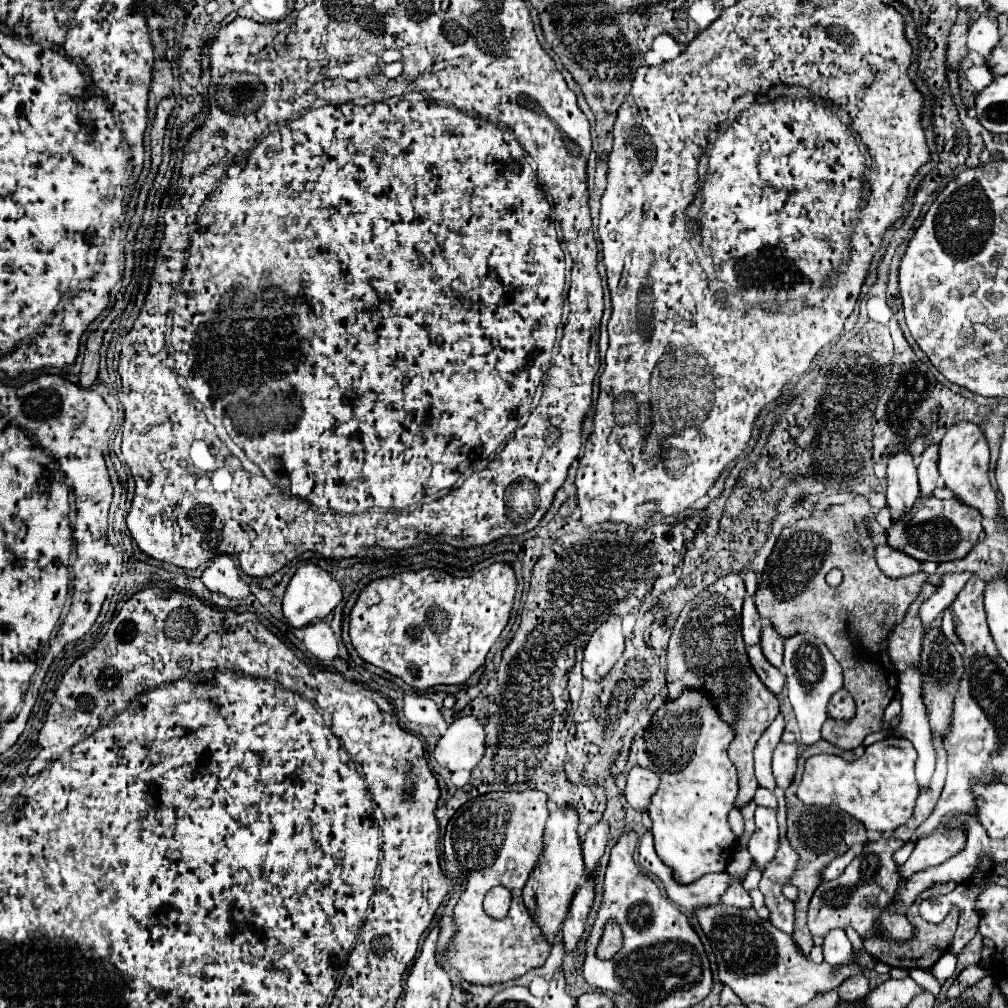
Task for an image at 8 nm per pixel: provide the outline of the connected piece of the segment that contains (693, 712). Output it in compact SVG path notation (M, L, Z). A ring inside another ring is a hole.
M683 692L679 700L667 700L655 710L649 726L645 728L645 748L649 754L649 768L659 776L659 788L651 796L649 818L653 822L651 832L655 838L657 856L663 864L675 870L675 880L681 884L691 884L705 874L723 872L731 850L737 846L737 836L729 828L727 816L735 808L737 796L737 772L727 756L727 748L735 738L733 728L727 726L723 718L715 712L715 704L707 692Z

